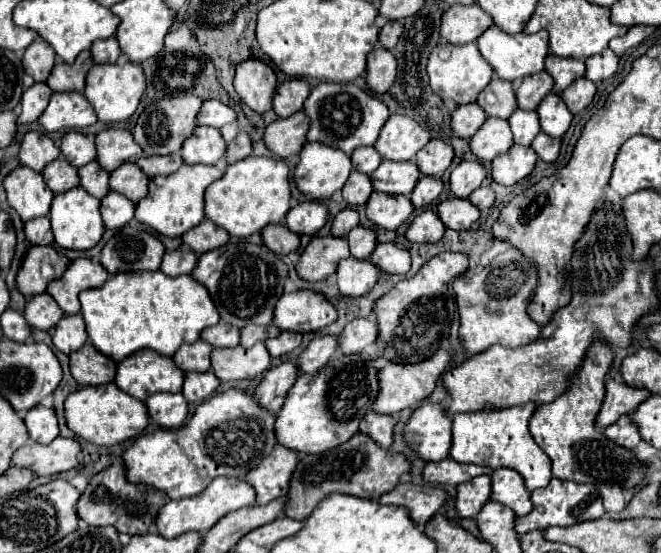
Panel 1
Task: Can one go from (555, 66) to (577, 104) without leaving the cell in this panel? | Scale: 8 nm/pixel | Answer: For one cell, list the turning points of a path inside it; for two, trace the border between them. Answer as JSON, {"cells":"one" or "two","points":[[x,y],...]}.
{"cells":"two","points":[[560,95],[563,91],[565,91],[565,89],[569,88],[569,85],[572,85],[576,80],[579,80],[581,77],[585,76]]}

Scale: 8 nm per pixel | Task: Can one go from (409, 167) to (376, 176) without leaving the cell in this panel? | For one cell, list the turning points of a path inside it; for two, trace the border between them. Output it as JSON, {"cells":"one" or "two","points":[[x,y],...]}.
{"cells":"one","points":[[385,168]]}

